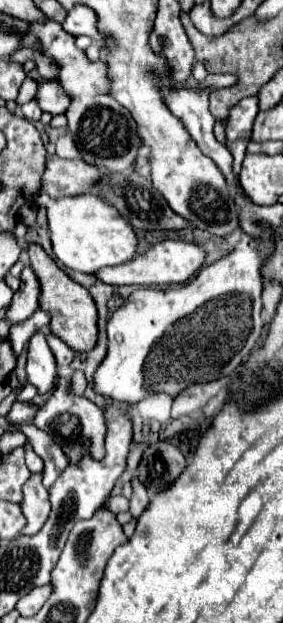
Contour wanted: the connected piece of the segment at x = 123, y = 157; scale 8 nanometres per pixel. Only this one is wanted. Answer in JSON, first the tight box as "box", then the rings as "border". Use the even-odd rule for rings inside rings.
{"box":[21,18,141,172],"border":[[[51,18],[29,22],[29,30],[21,38],[23,48],[35,50],[39,44],[39,52],[53,58],[59,64],[57,80],[65,94],[71,96],[71,106],[65,112],[67,130],[73,136],[81,156],[85,162],[105,168],[109,172],[123,172],[135,164],[137,150],[141,140],[137,138],[137,124],[133,122],[129,110],[125,110],[111,94],[109,94],[109,78],[105,60],[91,62],[83,50],[75,46],[75,38],[63,30],[61,24]]]}

